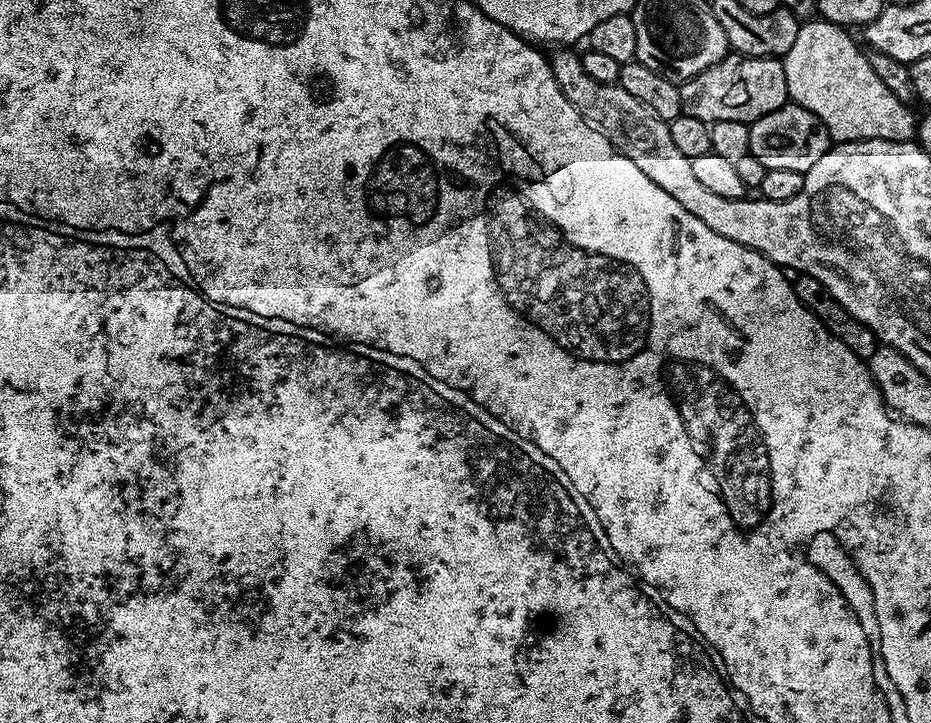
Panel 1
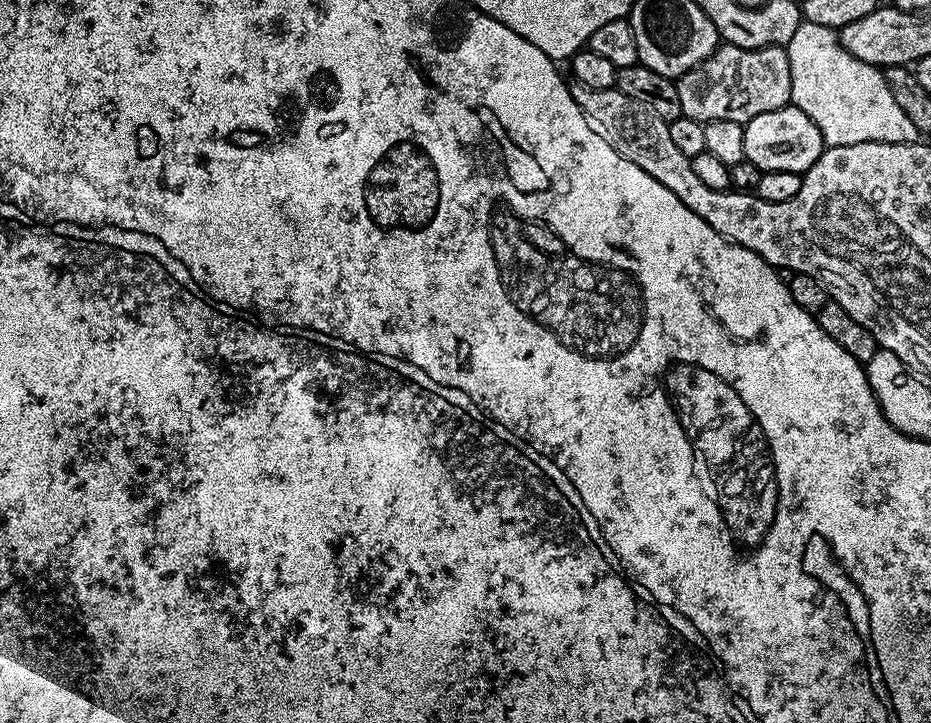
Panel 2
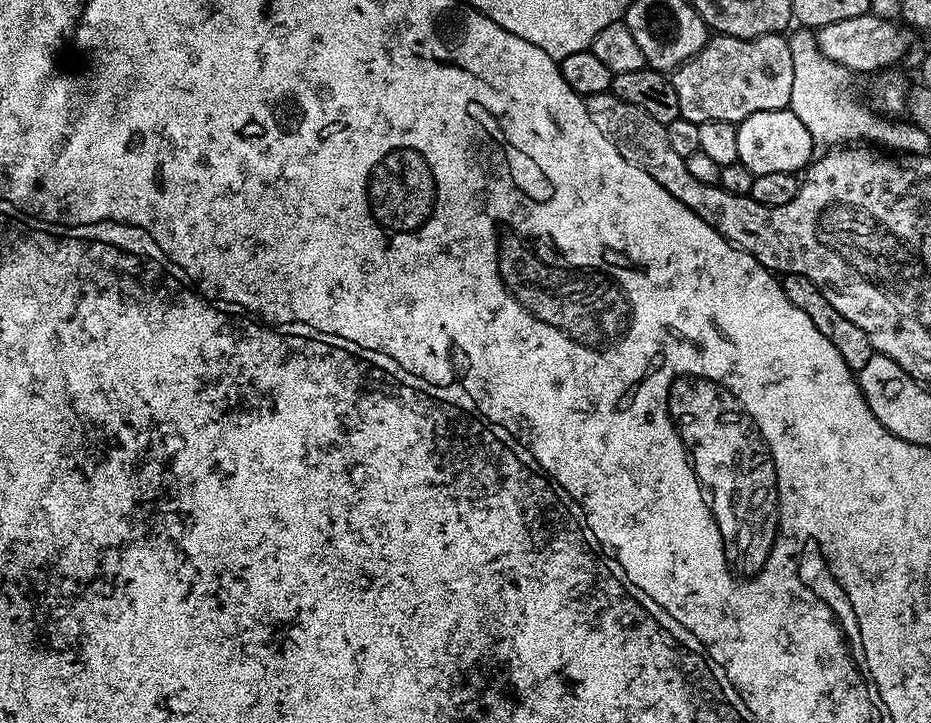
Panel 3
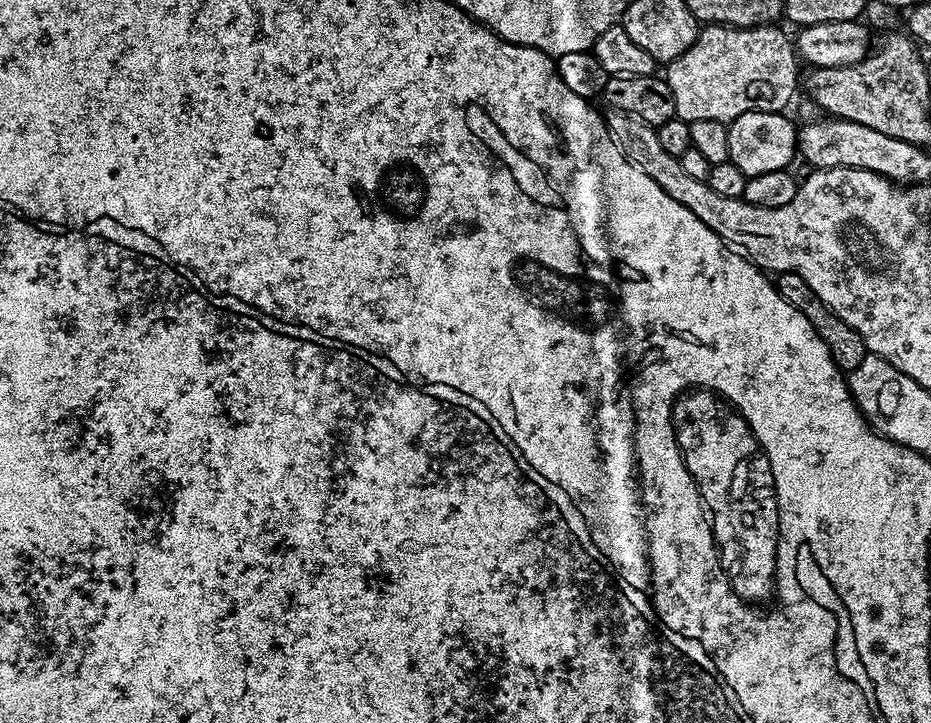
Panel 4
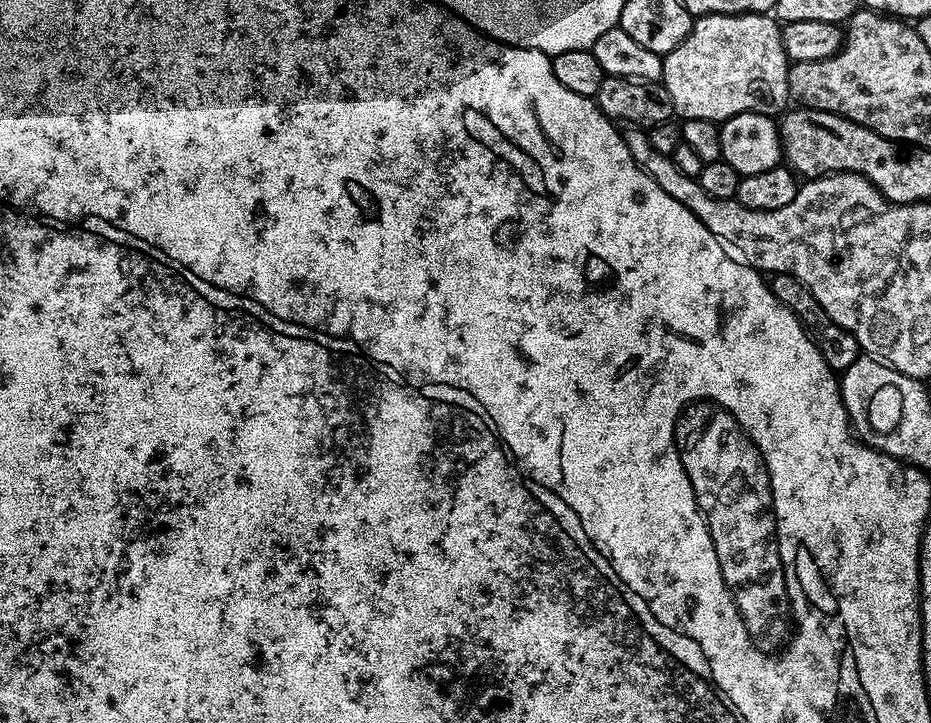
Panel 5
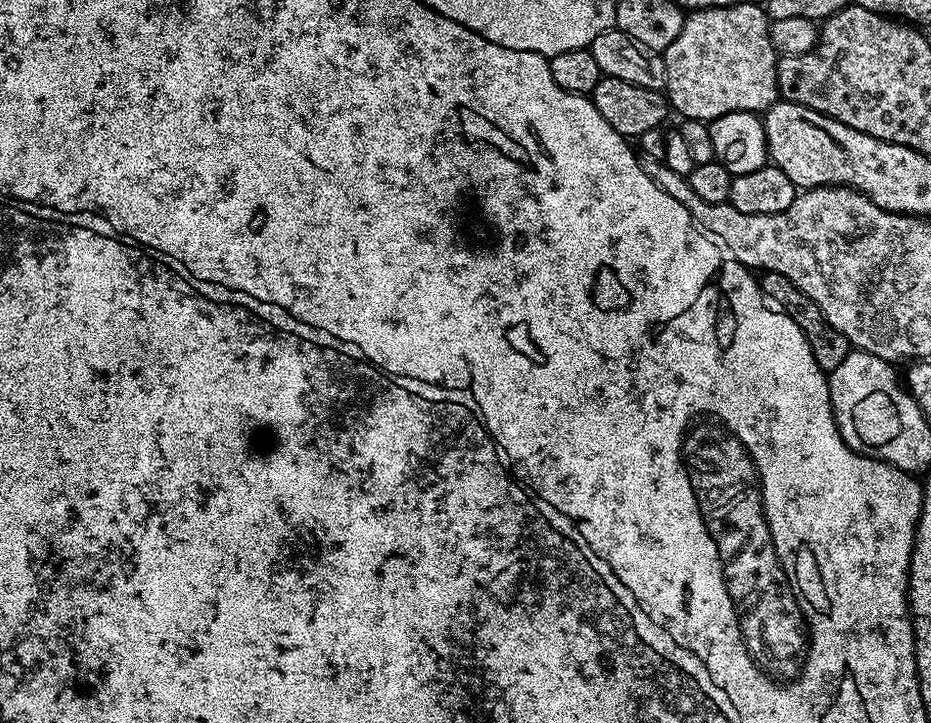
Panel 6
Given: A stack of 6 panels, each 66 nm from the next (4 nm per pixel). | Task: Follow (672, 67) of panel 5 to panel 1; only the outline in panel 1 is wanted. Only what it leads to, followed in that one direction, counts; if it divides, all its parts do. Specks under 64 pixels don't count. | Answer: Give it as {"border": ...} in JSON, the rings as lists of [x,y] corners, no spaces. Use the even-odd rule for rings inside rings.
{"border":[[[723,56],[714,66],[683,81],[680,93],[683,115],[698,118],[709,125],[714,122],[742,122],[750,126],[758,118],[784,107],[790,100],[784,61],[774,56]]]}

